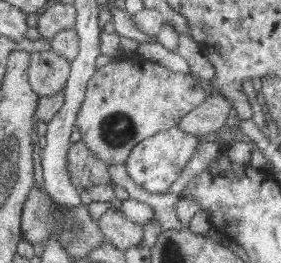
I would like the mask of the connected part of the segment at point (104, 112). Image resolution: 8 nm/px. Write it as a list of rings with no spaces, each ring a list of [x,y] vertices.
[[[138,54],[124,56],[115,62],[104,60],[88,80],[75,127],[81,134],[81,141],[105,165],[125,165],[134,145],[159,131],[176,127],[189,111],[210,95],[204,83],[195,75],[177,74]]]

